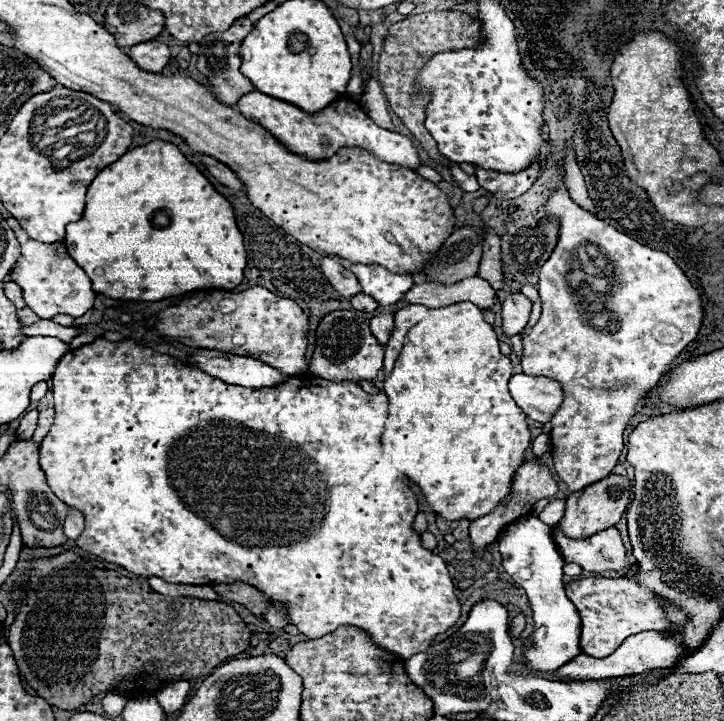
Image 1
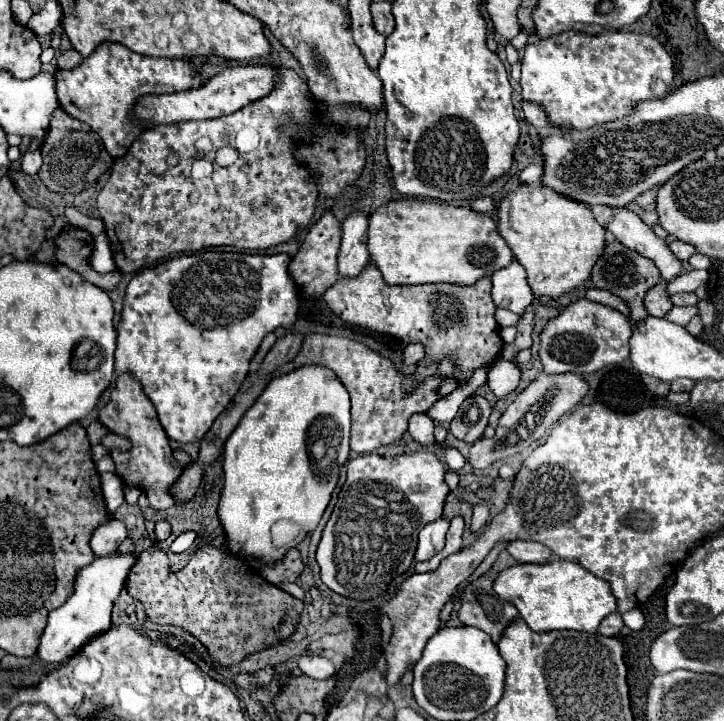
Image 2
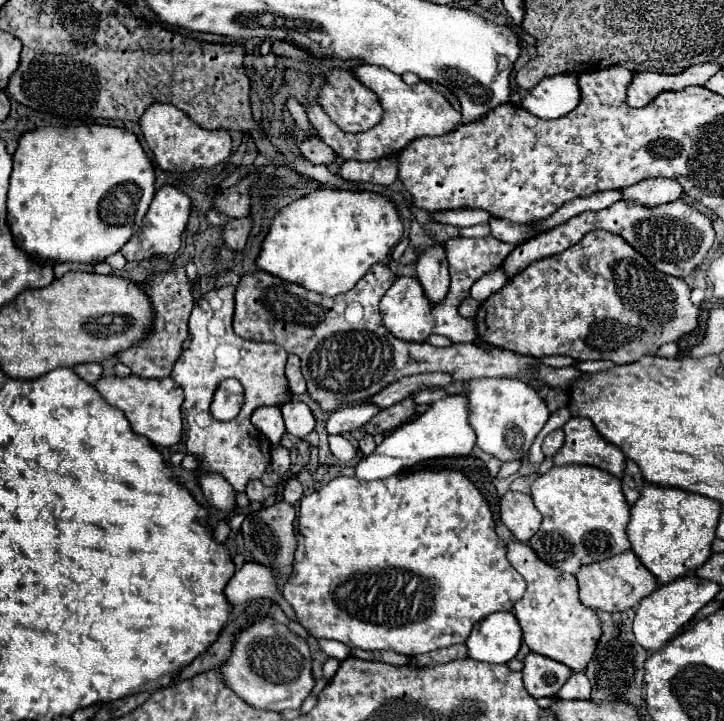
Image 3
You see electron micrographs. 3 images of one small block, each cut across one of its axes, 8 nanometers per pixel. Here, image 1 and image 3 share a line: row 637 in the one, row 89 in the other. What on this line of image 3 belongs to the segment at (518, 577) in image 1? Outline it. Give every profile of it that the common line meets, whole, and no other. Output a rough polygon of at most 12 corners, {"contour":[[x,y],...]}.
{"contour":[[576,74],[540,80],[520,104],[538,118],[574,110]]}

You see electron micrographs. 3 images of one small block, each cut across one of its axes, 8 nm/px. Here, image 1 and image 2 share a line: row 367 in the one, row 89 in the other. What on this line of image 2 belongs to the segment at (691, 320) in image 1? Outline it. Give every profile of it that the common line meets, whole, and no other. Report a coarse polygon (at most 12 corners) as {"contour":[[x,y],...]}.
{"contour":[[568,30],[526,46],[522,100],[588,130],[668,96],[652,36]]}

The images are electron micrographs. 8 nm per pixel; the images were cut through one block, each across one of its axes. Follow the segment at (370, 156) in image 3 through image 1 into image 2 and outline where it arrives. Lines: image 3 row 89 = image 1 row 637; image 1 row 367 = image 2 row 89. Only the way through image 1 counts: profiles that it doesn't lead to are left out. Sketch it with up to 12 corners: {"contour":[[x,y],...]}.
{"contour":[[112,42],[56,72],[60,106],[92,126],[112,158],[142,132],[140,96],[202,80],[188,60]]}

